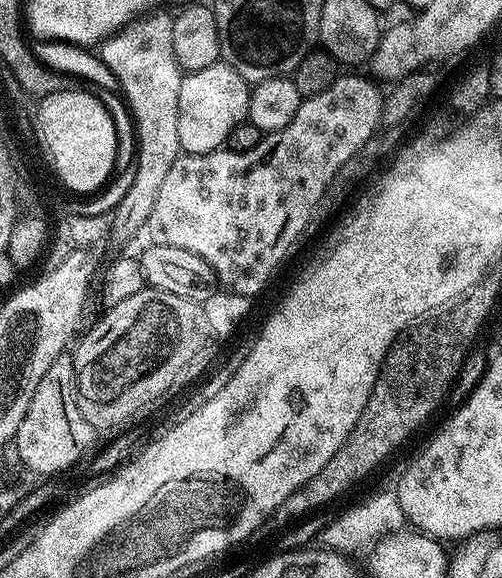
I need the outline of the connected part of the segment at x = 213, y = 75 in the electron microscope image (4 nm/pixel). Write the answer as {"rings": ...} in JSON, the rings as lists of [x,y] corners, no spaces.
{"rings":[[[217,63],[188,73],[178,91],[178,139],[184,153],[212,153],[227,142],[230,131],[248,116],[249,82],[234,67]]]}

